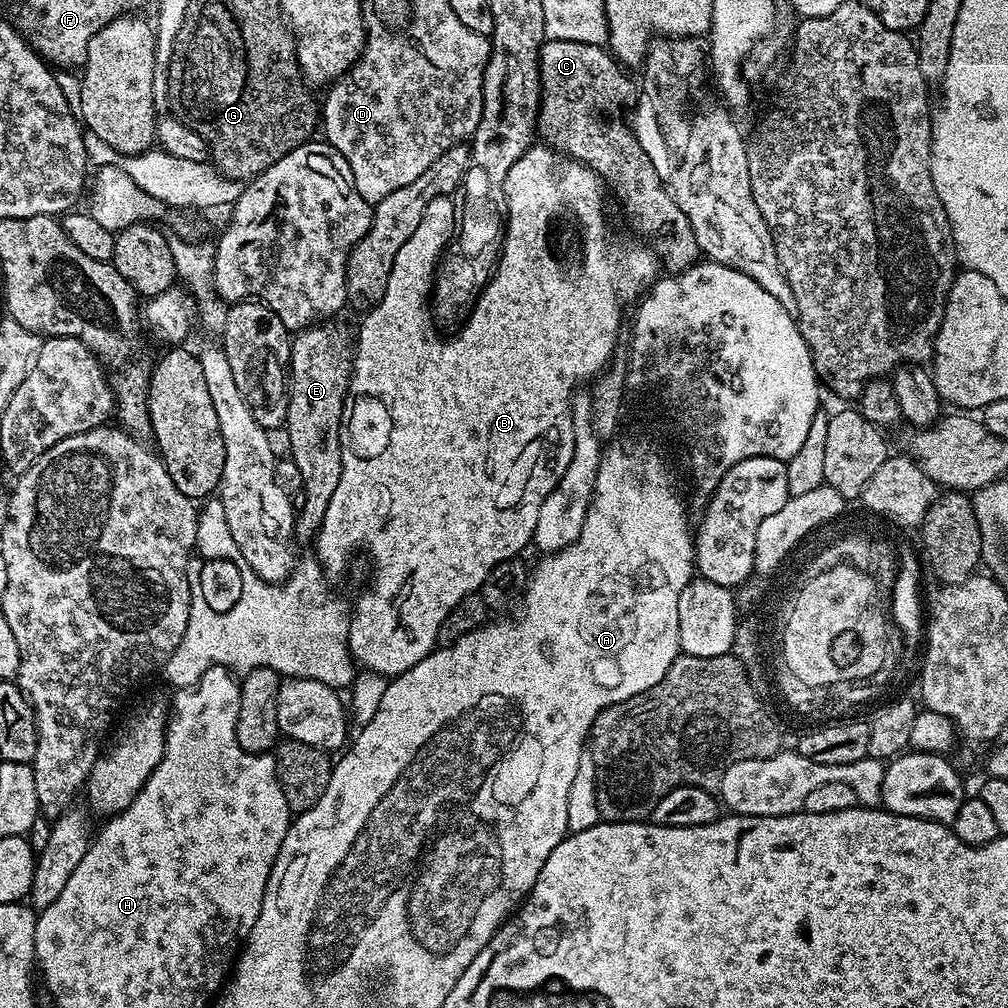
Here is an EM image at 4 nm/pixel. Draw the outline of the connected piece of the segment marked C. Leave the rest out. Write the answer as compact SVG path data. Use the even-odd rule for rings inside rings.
M545 39L540 48L540 119L538 136L553 149L567 154L594 169L605 181L609 189L616 191L632 224L641 232L643 243L656 254L663 271L668 274L684 272L701 259L702 253L694 238L694 230L678 210L678 202L666 189L662 178L658 178L658 170L654 170L654 162L650 162L650 154L644 149L639 139L632 137L632 132L620 120L603 120L596 112L616 112L632 96L632 80L624 72L619 60L607 47L586 42L566 42L565 40Z

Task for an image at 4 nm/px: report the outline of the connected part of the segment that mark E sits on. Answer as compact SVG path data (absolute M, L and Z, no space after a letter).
M313 326L306 328L303 331L297 333L292 339L291 348L291 362L288 366L289 382L288 382L288 418L286 421L286 429L288 428L288 448L290 451L290 459L297 464L298 468L302 472L302 482L304 488L302 491L304 500L304 520L302 516L302 524L309 528L309 530L315 530L320 527L322 518L324 517L324 511L326 506L330 506L330 494L334 494L334 489L338 486L338 478L342 474L342 450L340 449L340 429L342 427L342 421L346 415L346 397L348 395L348 381L350 379L350 368L346 363L342 364L341 358L338 356L338 350L334 342L334 338L330 331L324 329L324 326Z

